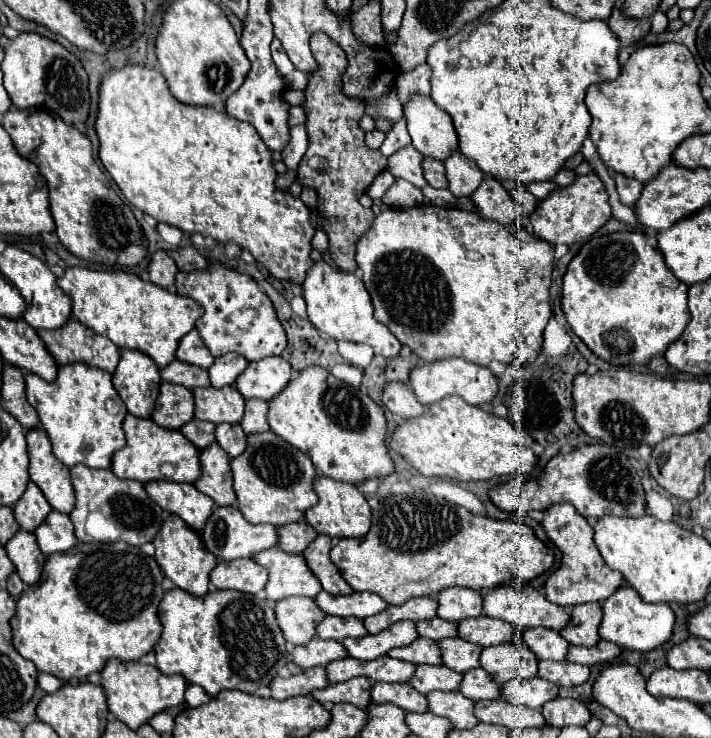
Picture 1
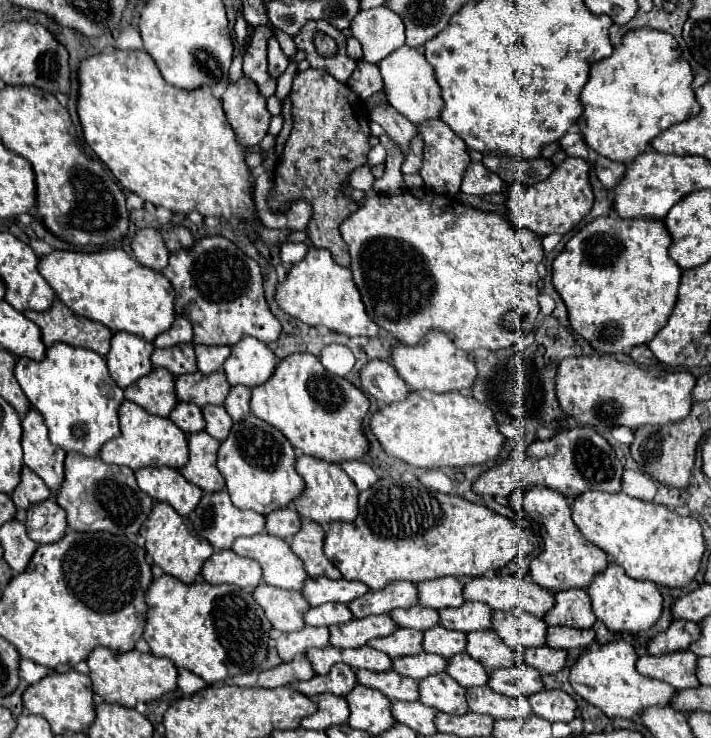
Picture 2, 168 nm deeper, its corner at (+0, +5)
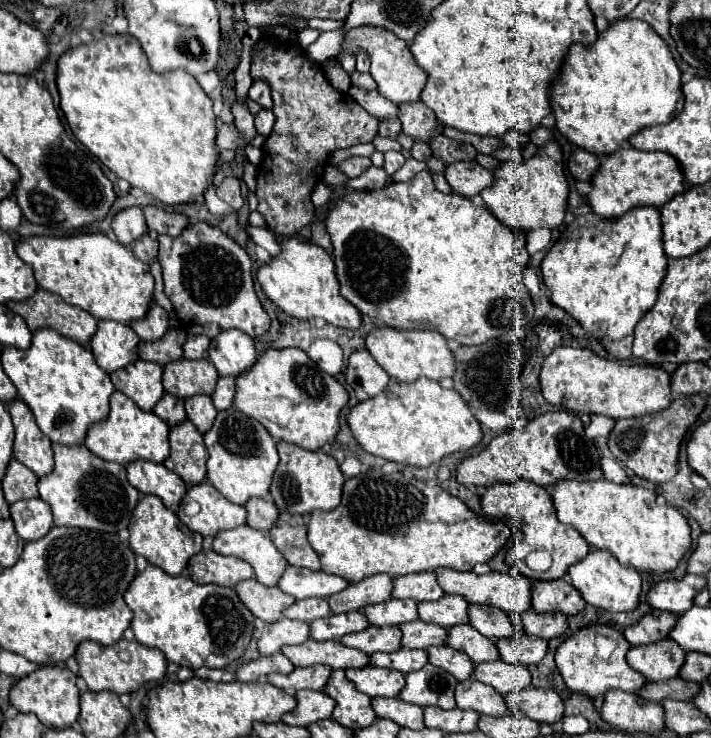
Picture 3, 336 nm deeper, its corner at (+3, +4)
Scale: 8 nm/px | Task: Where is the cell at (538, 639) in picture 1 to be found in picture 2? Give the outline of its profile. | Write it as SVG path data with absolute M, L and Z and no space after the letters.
M494 612L494 630L496 634L514 650L518 648L540 648L546 646L548 626L542 618L534 618L532 614L506 614Z

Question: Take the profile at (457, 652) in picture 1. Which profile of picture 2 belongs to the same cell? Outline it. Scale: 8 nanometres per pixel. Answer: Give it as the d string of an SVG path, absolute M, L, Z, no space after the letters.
M442 626L430 628L424 632L424 652L432 652L444 658L466 652L466 634L456 630L446 630Z

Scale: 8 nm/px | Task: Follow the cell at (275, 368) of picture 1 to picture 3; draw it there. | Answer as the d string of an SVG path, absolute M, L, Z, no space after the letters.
M227 329L211 339L207 359L215 365L219 375L237 377L255 363L257 351L253 339L247 337L243 331Z

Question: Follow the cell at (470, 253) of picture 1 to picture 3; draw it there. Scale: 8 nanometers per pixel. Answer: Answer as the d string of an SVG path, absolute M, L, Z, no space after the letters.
M421 171L405 183L391 183L391 185L375 189L375 191L353 191L353 193L347 193L347 195L335 199L327 211L325 227L331 237L331 245L333 245L333 263L335 263L337 279L341 283L341 295L349 303L353 303L363 315L375 317L375 321L379 319L387 327L433 329L433 331L439 331L441 335L445 335L447 339L455 339L461 345L479 345L479 343L485 343L487 339L495 339L511 329L525 327L533 319L533 301L531 301L527 287L521 281L521 269L529 263L529 253L525 249L525 243L515 237L511 227L499 223L495 219L495 215L491 215L491 211L487 211L487 207L475 205L471 199L461 197L457 193L437 191L429 171Z

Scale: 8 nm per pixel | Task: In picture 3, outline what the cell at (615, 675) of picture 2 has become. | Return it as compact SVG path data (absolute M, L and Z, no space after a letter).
M587 625L581 627L577 633L573 633L571 637L567 637L555 653L555 663L557 669L565 681L565 685L571 691L583 693L591 699L603 699L603 691L609 689L621 689L621 691L629 691L629 693L637 693L639 687L645 685L643 675L639 675L637 671L633 671L627 661L625 655L629 651L629 643L627 639L623 639L623 633L617 629L611 629L609 625Z

